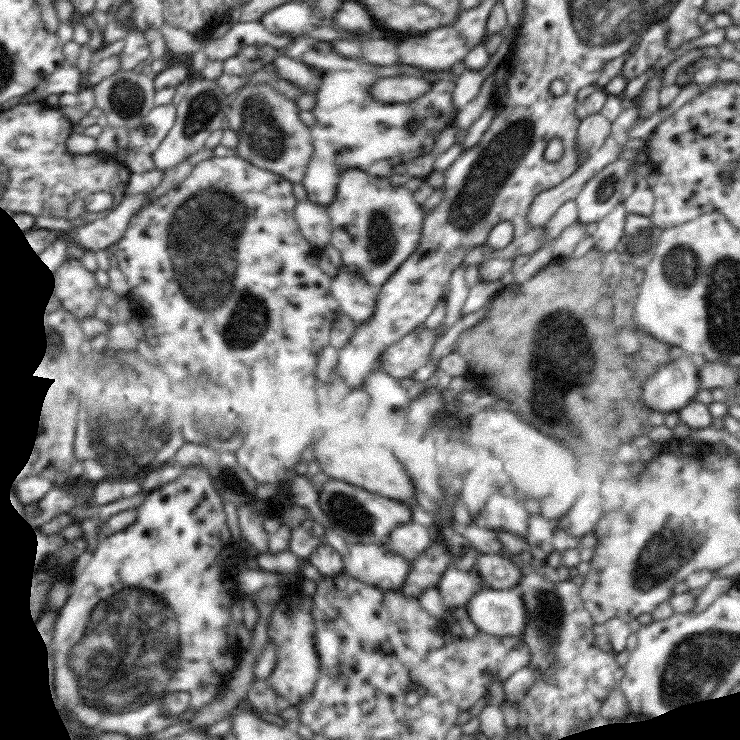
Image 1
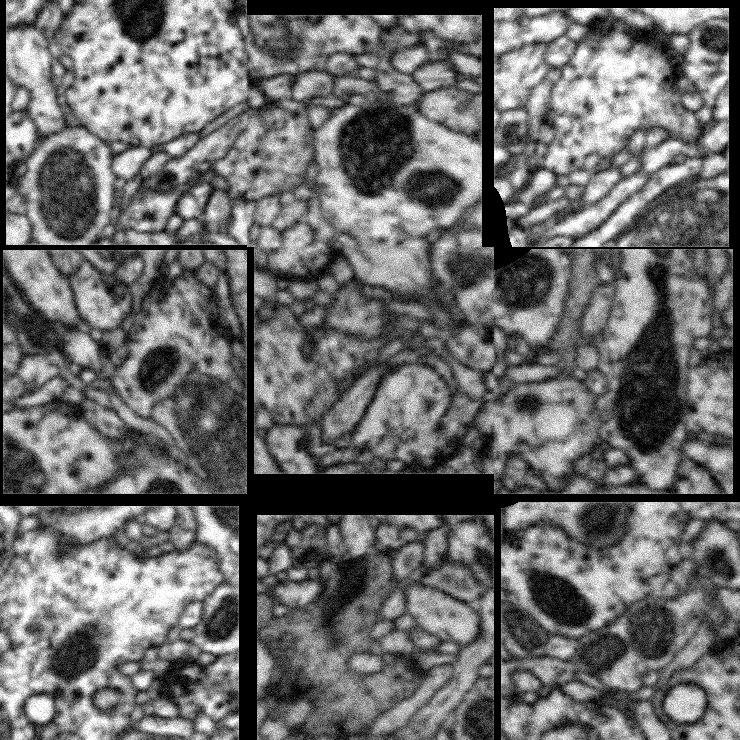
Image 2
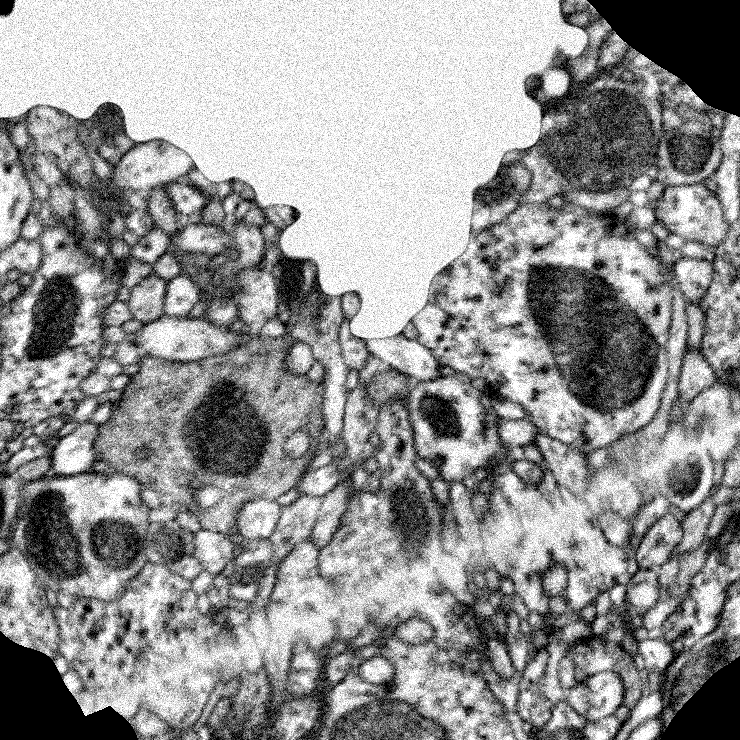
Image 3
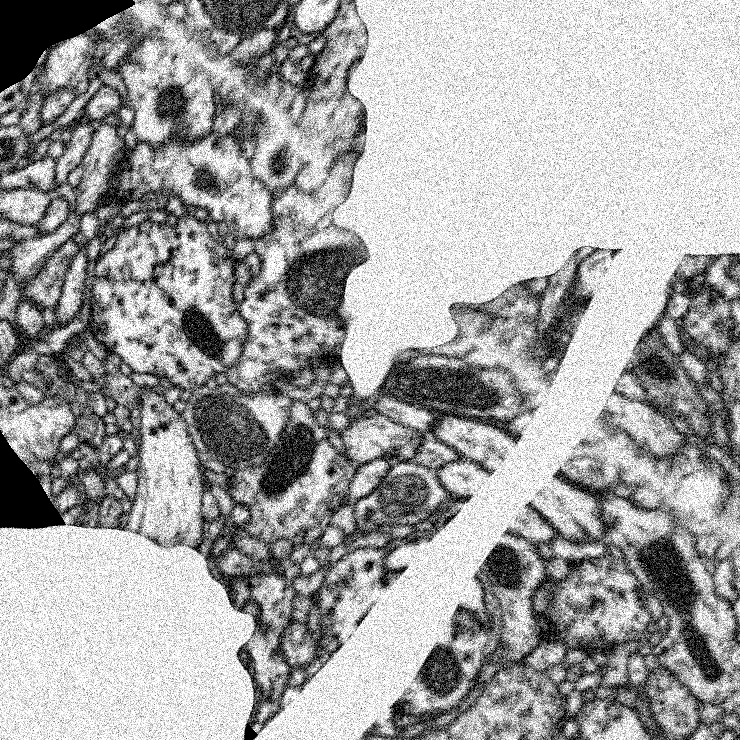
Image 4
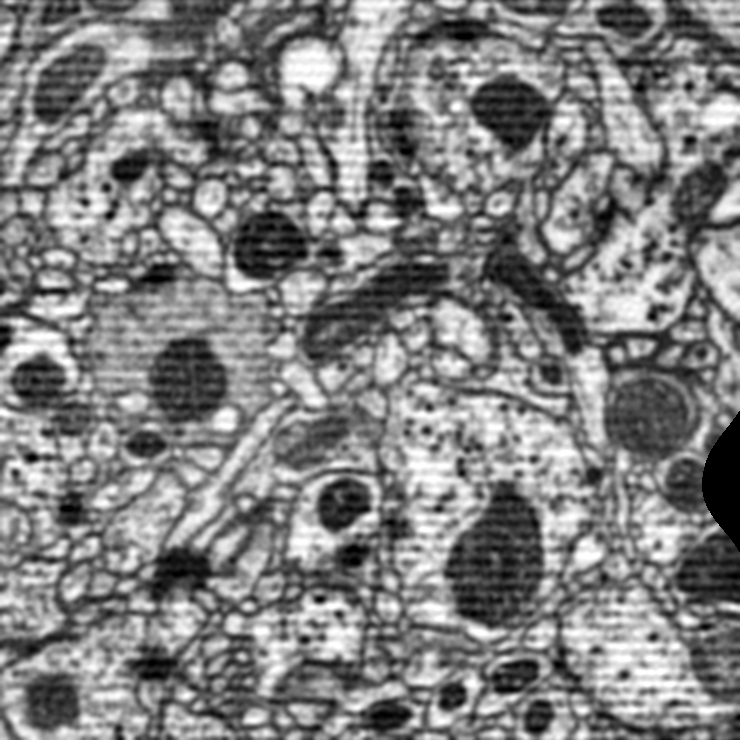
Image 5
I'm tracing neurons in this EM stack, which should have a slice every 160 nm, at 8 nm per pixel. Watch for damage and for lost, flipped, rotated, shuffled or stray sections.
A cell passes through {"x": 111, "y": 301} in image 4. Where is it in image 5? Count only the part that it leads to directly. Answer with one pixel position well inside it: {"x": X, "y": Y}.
{"x": 493, "y": 493}

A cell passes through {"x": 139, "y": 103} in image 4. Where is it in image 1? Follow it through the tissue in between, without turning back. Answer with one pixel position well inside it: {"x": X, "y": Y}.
{"x": 265, "y": 123}

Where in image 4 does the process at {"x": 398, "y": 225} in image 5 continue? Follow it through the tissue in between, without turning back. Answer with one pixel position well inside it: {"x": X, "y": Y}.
{"x": 433, "y": 454}

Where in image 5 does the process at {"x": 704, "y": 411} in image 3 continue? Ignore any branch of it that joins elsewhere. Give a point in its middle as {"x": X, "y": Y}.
{"x": 510, "y": 675}

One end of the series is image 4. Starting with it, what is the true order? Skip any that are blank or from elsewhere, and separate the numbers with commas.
4, 2, 1, 3, 5

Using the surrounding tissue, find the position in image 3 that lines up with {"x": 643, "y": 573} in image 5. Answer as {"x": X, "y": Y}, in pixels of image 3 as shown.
{"x": 718, "y": 251}

